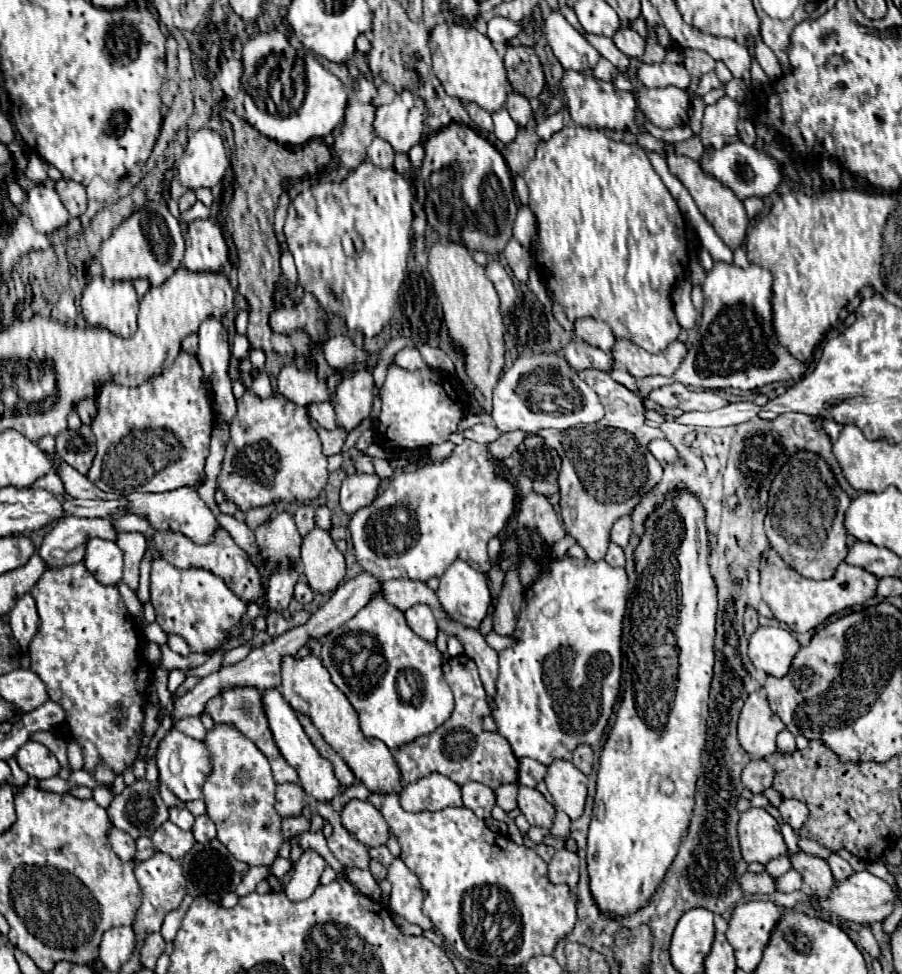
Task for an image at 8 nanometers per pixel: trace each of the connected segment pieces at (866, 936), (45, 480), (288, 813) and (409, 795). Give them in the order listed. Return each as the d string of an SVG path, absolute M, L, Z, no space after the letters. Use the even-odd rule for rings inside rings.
M864 925L860 931L858 931L858 941L860 941L860 945L872 955L872 957L880 957L880 945L876 943L876 939L874 939L874 935L872 935L872 931L870 931L870 927L868 925Z
M50 471L50 473L46 473L44 477L36 479L34 487L44 487L44 489L48 489L48 491L56 491L56 493L68 497L68 495L64 493L64 487L62 487L62 483L60 483L60 477L58 477L54 471Z
M284 783L276 787L276 811L282 819L298 817L304 809L304 791L296 783Z
M430 773L414 783L404 783L398 799L406 811L440 811L462 805L460 787L440 773Z

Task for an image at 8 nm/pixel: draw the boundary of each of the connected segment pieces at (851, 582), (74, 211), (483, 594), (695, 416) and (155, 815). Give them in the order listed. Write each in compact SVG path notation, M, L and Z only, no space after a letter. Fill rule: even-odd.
M768 549L760 559L762 599L768 603L768 607L772 609L778 621L786 623L792 631L798 631L798 633L816 629L834 613L840 613L854 605L864 605L870 597L876 595L876 587L878 587L876 575L872 575L870 571L862 567L848 565L848 563L840 563L832 579L814 581L814 579L804 579L796 571L788 569L784 561L772 549Z
M60 179L60 181L56 181L56 191L58 191L62 203L66 205L68 213L72 217L78 217L86 211L86 189L84 189L84 185L70 181L70 179Z
M456 561L446 569L436 593L448 615L475 629L487 615L491 602L485 574L464 561Z
M730 403L728 407L722 407L722 409L716 409L716 411L708 411L708 413L700 413L700 411L682 413L682 415L675 418L675 422L697 427L738 425L738 423L742 423L742 403Z
M142 779L114 797L108 815L114 827L138 839L140 835L150 837L168 819L168 807L162 803L158 791Z

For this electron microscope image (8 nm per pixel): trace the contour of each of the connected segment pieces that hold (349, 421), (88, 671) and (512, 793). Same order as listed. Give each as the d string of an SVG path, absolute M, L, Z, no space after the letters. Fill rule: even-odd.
M368 371L352 373L338 385L336 397L332 401L338 427L350 433L370 415L374 399L372 385L374 385L372 373Z
M74 563L44 571L40 581L32 587L32 597L38 607L40 623L30 641L30 671L34 671L44 683L50 699L58 703L66 719L62 731L66 737L80 743L84 753L84 769L94 773L100 763L108 765L116 775L122 775L134 765L144 727L146 689L150 685L150 667L138 655L138 635L132 627L132 617L124 607L124 601L114 585L102 585L86 569L86 565Z
M510 783L510 785L500 785L498 789L494 789L496 795L496 805L502 807L506 813L514 811L516 805L516 791L518 791L518 783Z

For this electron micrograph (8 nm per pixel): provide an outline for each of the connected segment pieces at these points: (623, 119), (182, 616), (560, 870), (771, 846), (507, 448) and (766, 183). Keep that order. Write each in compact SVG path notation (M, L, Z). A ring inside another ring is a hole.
M566 71L562 77L562 89L564 89L564 99L568 103L570 115L574 123L582 127L610 127L614 131L624 131L630 129L636 117L636 105L634 105L634 93L630 91L618 91L612 82L599 80L585 73L576 71Z
M164 559L152 561L150 597L156 609L158 625L164 629L164 633L182 637L190 651L216 649L246 611L246 603L234 595L220 577L204 569L178 571Z
M560 849L554 853L552 861L548 863L548 879L554 885L568 885L574 889L580 881L580 859L576 853L568 849Z
M750 807L740 815L738 841L742 859L748 863L758 861L766 865L768 861L788 853L778 821L768 811L756 807Z
M512 431L512 433L504 433L500 435L500 439L496 439L496 443L488 445L488 453L490 453L490 461L504 461L506 457L510 457L516 447L522 443L526 435L522 431Z
M742 141L740 143L732 143L728 147L720 149L720 151L706 151L702 155L702 159L700 159L700 165L712 177L720 179L726 187L730 187L742 201L748 199L748 197L768 197L782 183L780 163L770 153L758 151L754 147L748 147Z

